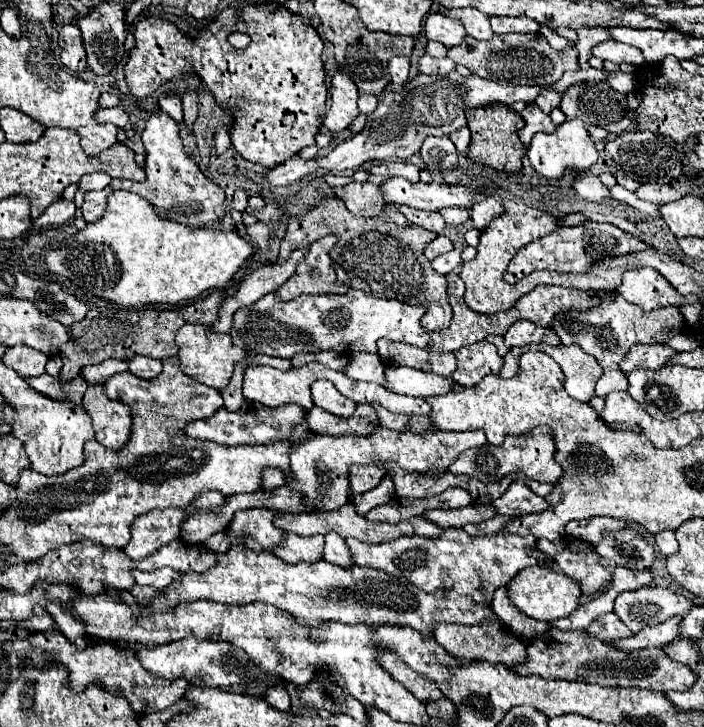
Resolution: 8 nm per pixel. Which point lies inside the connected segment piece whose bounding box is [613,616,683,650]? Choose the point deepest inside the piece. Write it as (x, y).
(665, 632)

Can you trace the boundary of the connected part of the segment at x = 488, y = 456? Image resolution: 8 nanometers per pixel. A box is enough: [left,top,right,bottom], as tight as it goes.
[449,424,561,482]

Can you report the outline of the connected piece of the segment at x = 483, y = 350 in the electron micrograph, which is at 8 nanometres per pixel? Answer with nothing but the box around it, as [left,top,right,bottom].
[451,340,503,388]

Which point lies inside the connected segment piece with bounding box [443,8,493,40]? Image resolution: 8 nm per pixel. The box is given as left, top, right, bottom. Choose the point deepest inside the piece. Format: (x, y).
(476, 24)

